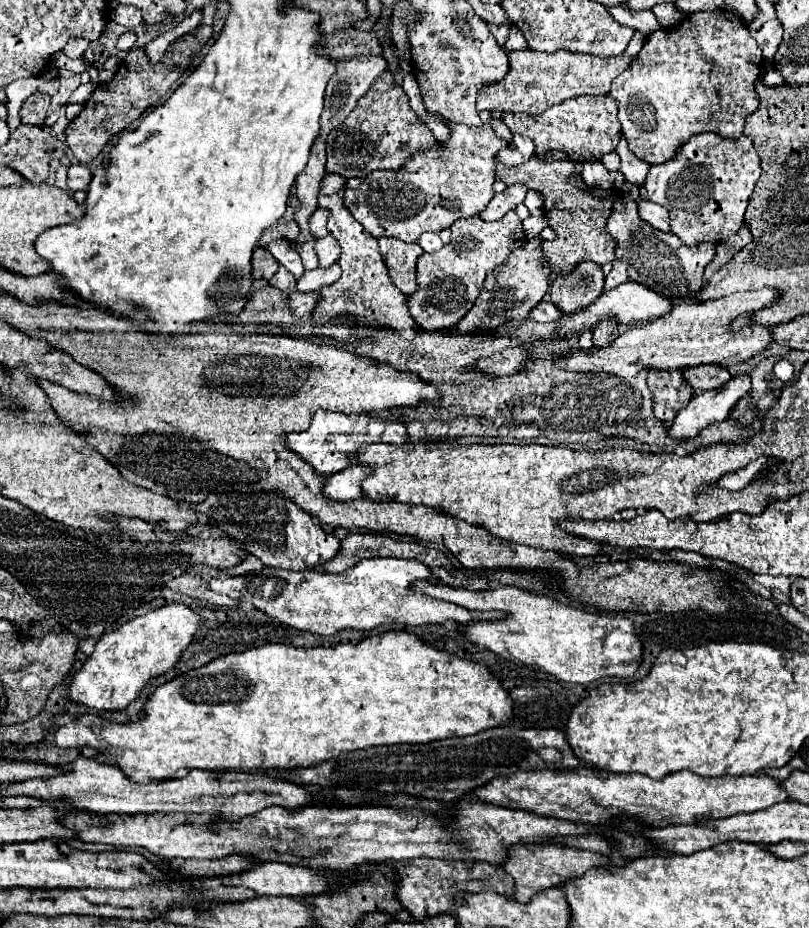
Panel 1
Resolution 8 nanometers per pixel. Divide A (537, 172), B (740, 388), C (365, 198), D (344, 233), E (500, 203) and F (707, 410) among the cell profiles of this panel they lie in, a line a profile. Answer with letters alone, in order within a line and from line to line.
A
B F
C
D
E

